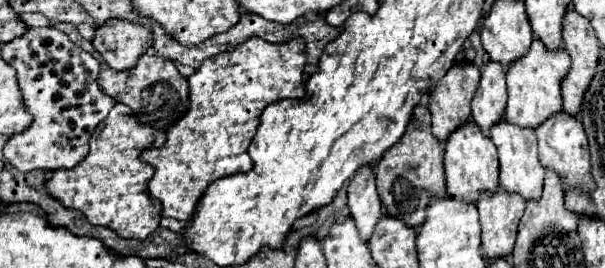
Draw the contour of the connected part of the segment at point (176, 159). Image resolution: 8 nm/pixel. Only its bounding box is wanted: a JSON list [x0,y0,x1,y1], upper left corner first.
[142,38,306,222]

